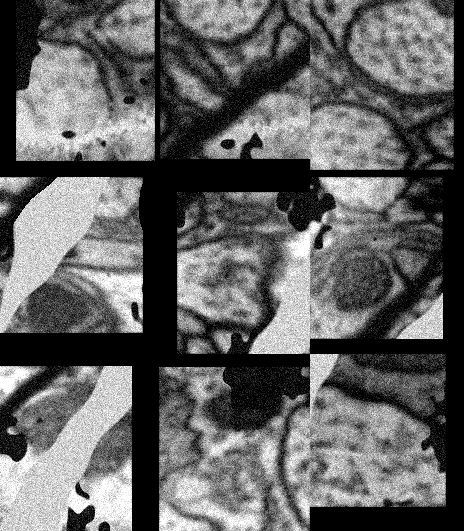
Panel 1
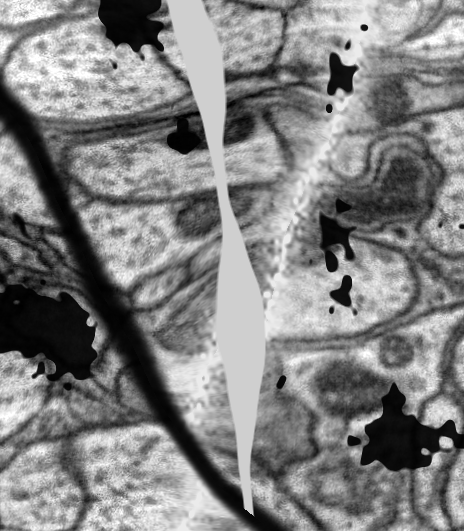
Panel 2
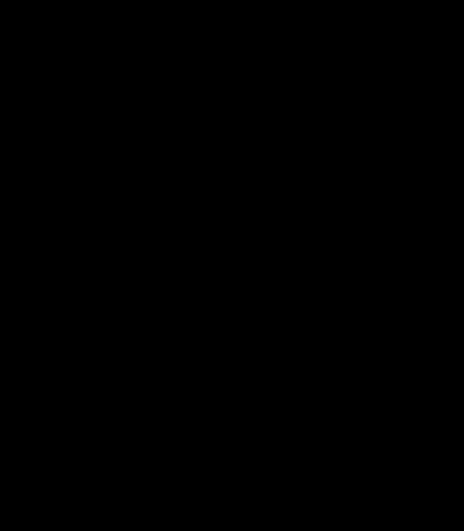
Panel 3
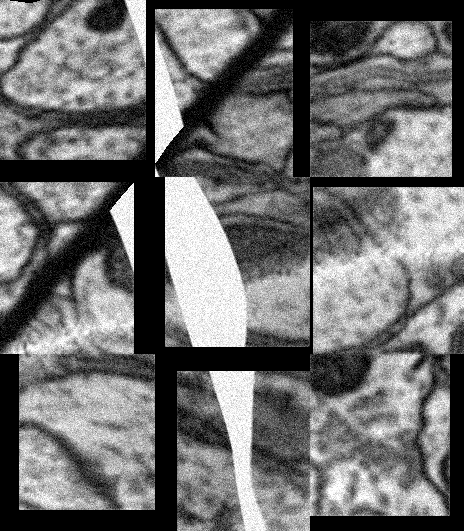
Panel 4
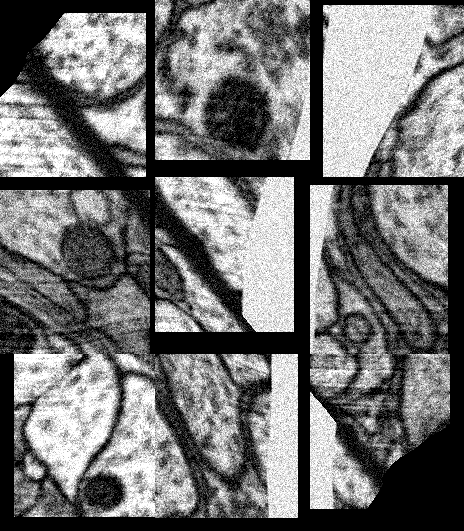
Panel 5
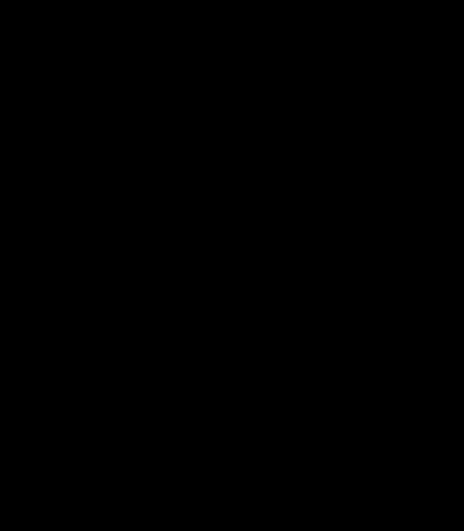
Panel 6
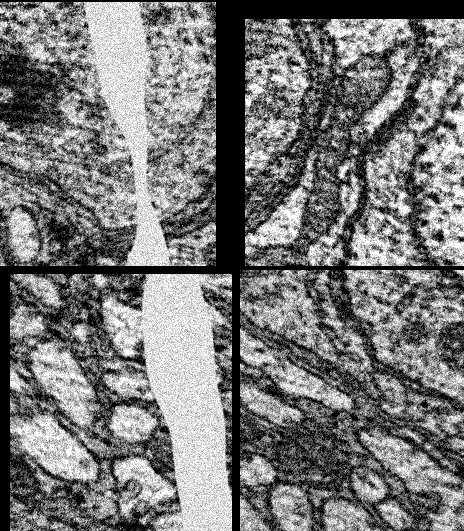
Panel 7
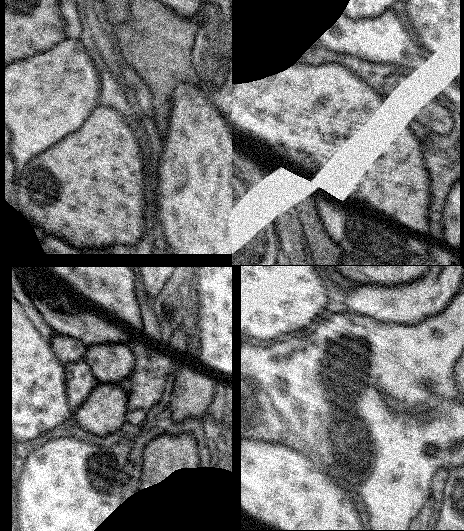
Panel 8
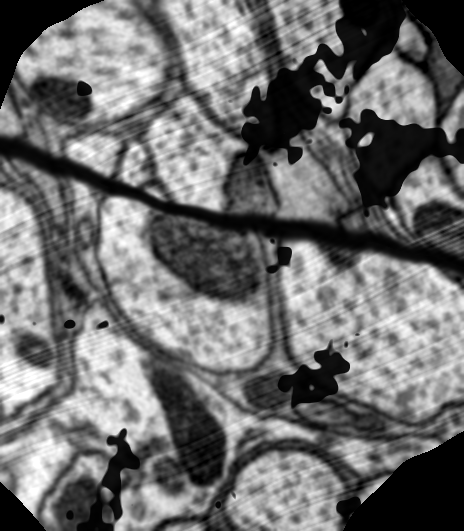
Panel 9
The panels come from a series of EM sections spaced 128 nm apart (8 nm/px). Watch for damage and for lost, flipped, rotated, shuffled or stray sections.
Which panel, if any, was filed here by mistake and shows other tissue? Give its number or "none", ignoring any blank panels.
7

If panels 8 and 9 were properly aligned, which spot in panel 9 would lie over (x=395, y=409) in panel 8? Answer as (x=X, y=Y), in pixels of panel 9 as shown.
(x=149, y=432)

